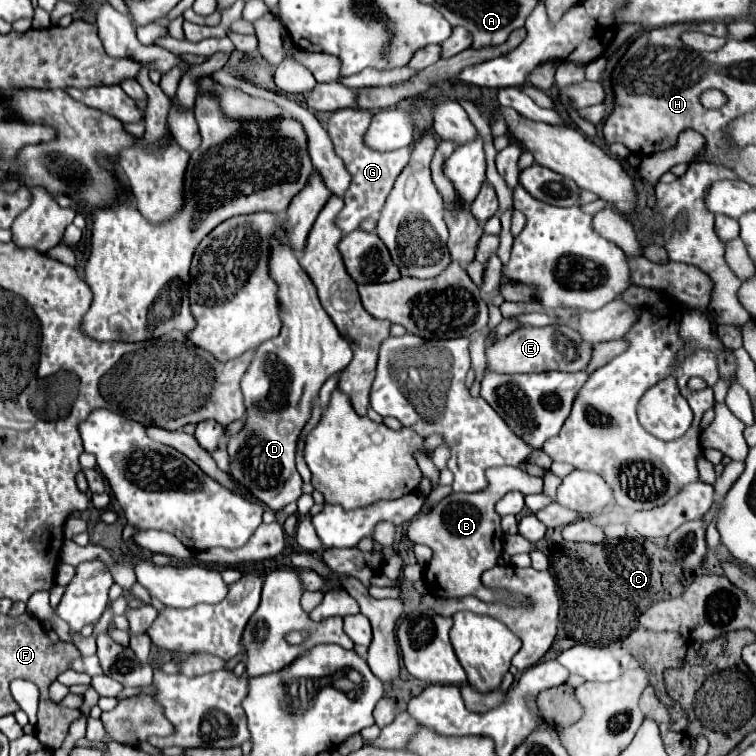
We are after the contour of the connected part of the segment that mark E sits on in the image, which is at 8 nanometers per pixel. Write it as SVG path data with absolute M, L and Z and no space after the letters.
M553 324L543 328L523 326L485 348L487 370L499 374L531 374L531 372L549 372L549 370L579 372L585 370L585 366L589 364L591 352L593 346L583 342L583 338L579 338L579 332L571 330L571 326L567 324Z

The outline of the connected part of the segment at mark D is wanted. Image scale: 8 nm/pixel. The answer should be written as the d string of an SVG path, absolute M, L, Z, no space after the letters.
M271 240L269 276L279 288L277 300L283 328L277 338L257 346L241 378L247 416L243 428L227 444L229 476L275 512L301 496L303 480L295 468L297 438L311 418L313 402L319 398L325 380L341 372L353 358L347 340L339 336L335 324L321 308L315 284L295 256L283 240Z

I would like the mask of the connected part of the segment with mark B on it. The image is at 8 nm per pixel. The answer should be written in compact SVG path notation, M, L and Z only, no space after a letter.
M515 466L489 468L485 476L489 482L485 490L473 494L453 492L437 502L427 516L415 518L407 528L407 536L411 542L425 544L433 550L433 558L425 568L425 582L435 596L477 596L479 600L491 602L493 592L481 584L481 574L493 568L503 552L503 530L499 524L499 514L495 512L495 502L511 490L519 490L523 494L535 494L543 490L543 482L539 476L529 476Z

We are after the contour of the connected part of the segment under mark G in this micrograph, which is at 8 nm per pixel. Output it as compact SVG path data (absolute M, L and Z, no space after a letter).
M345 108L345 110L333 112L329 118L329 126L327 126L327 132L333 142L333 150L343 160L347 172L351 174L351 184L349 184L347 192L343 194L345 206L335 218L335 224L339 226L339 230L343 234L357 230L363 218L369 218L369 216L377 218L379 216L379 212L383 210L385 198L389 196L399 172L407 166L407 160L411 156L411 148L401 148L401 150L393 150L393 152L371 152L363 144L363 132L367 130L371 116L373 114L367 110Z

